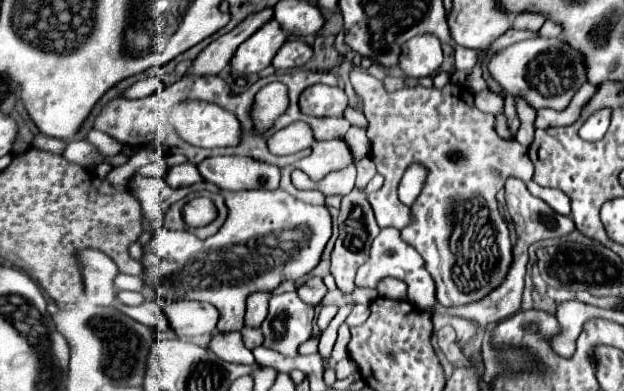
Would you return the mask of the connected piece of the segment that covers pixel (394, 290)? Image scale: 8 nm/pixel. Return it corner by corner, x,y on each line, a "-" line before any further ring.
394,277
382,279
378,283
378,293
380,293
380,297
386,297
386,299
406,301
406,285
400,279
394,279

